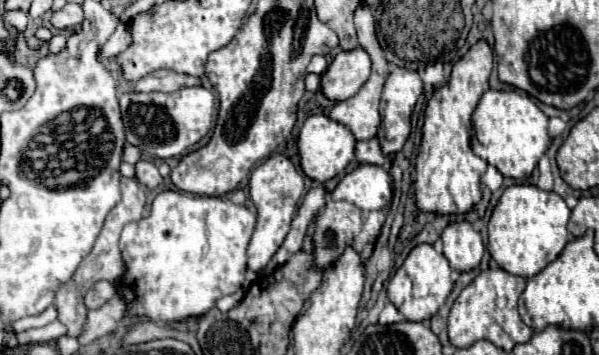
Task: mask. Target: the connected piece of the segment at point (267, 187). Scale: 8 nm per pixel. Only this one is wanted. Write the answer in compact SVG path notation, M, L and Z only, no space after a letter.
M273 155L253 169L249 191L251 191L251 201L257 209L257 225L247 247L247 265L255 273L259 273L263 271L263 267L267 267L267 263L271 261L271 255L275 255L275 251L281 247L289 231L291 219L299 207L299 199L305 193L303 175L285 155Z

